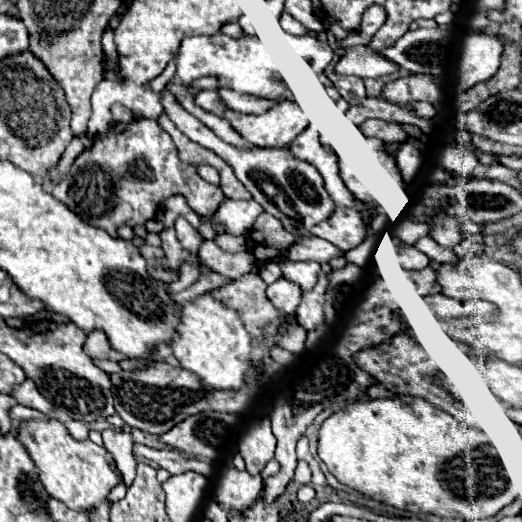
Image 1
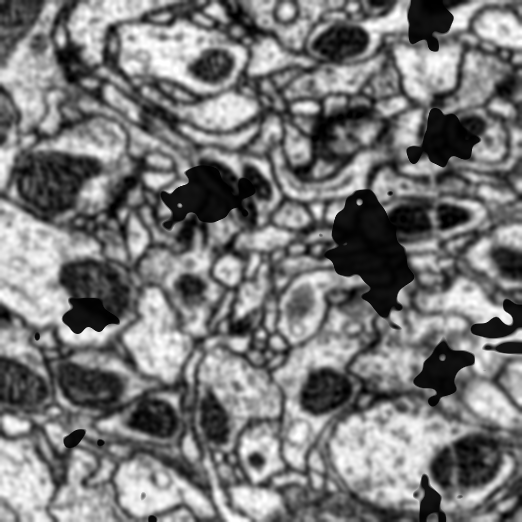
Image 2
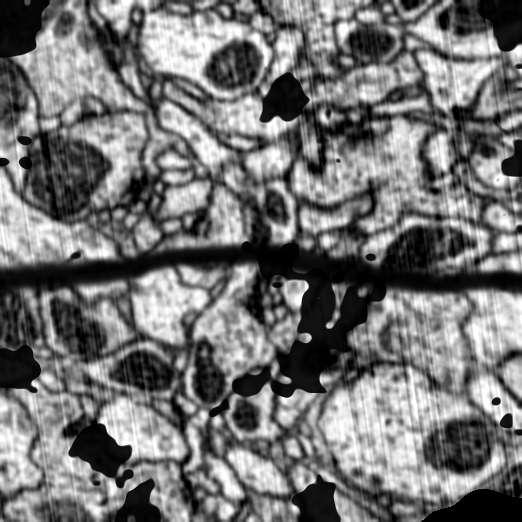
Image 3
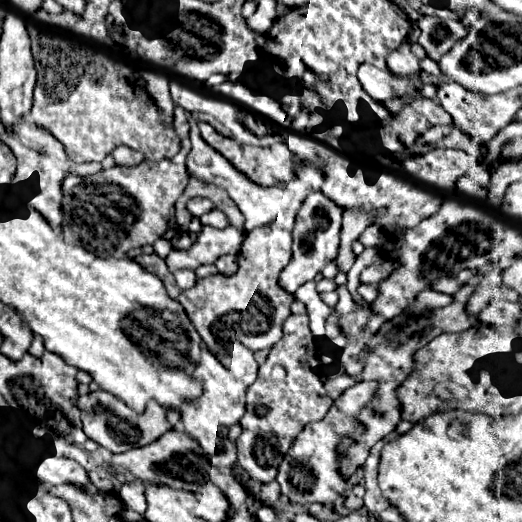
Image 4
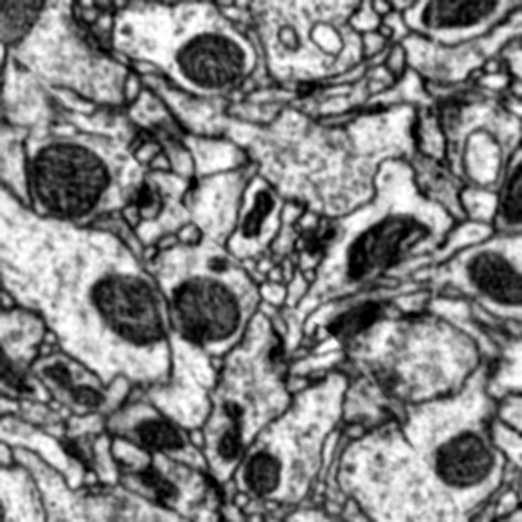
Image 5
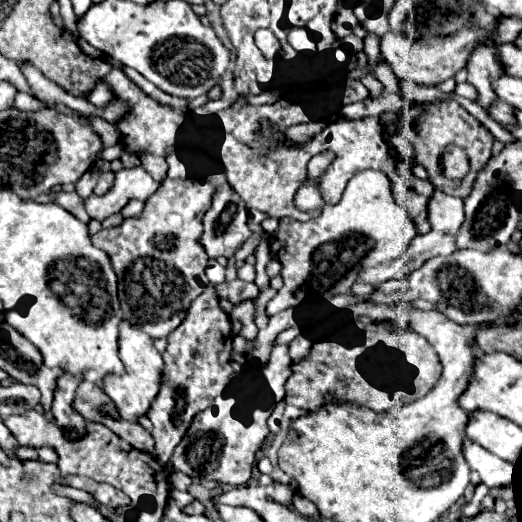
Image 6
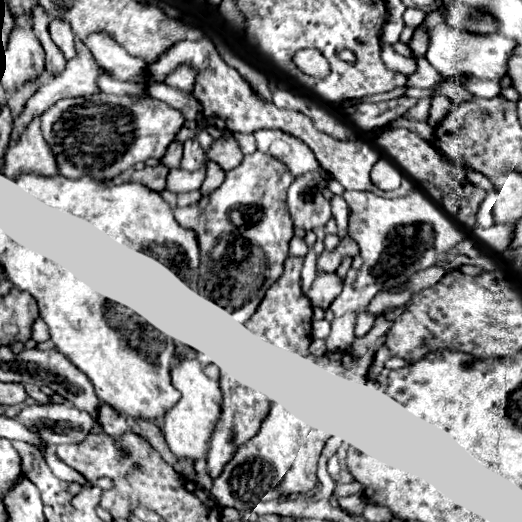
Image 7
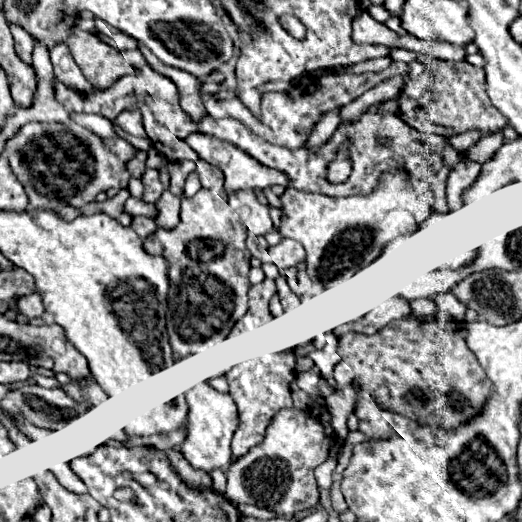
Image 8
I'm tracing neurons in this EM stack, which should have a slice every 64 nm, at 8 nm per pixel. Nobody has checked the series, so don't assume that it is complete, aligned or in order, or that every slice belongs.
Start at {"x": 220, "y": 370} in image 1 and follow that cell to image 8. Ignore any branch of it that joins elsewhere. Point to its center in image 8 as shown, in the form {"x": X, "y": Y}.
{"x": 213, "y": 419}

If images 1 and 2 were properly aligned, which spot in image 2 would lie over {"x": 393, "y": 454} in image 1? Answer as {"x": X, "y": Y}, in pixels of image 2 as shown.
{"x": 390, "y": 457}

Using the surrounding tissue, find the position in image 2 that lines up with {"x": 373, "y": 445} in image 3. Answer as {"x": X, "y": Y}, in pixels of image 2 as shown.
{"x": 386, "y": 468}

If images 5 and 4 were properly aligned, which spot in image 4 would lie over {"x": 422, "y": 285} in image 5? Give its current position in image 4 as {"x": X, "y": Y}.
{"x": 484, "y": 295}

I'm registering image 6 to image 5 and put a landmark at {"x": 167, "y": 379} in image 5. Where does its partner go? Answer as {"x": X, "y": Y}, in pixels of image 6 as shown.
{"x": 112, "y": 356}

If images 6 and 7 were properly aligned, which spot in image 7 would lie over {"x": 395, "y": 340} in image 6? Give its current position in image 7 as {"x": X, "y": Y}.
{"x": 498, "y": 290}

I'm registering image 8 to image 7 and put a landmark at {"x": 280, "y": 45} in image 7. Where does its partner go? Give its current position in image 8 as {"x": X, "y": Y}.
{"x": 263, "y": 1}

